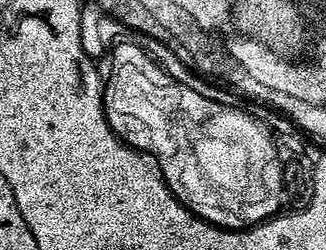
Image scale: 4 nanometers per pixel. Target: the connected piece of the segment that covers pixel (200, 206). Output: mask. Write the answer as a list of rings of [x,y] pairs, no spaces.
[[[137,42],[119,45],[113,52],[113,65],[103,84],[105,118],[110,128],[130,148],[156,156],[157,165],[161,167],[161,178],[177,201],[218,228],[236,230],[239,225],[245,224],[245,220],[265,216],[265,212],[273,209],[273,204],[279,206],[279,149],[269,148],[269,139],[261,128],[257,128],[257,124],[253,124],[253,120],[241,116],[241,112],[229,112],[229,108],[209,104],[209,94],[196,92],[191,85],[180,84],[179,81],[177,76],[169,76]]]

